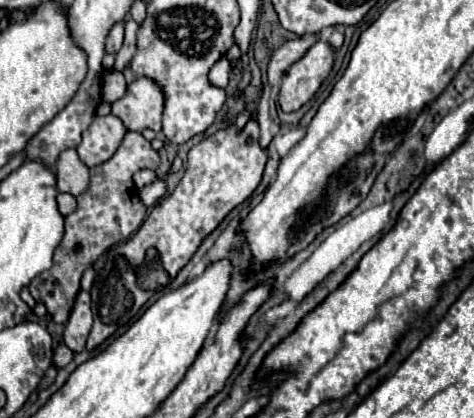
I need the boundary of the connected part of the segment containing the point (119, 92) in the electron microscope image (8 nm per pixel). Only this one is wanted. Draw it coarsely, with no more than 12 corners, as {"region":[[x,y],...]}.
{"region":[[121,72],[103,76],[103,102],[117,102],[127,92],[127,82]]}

